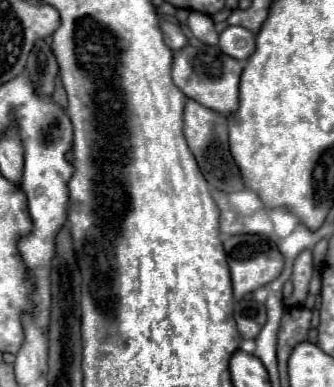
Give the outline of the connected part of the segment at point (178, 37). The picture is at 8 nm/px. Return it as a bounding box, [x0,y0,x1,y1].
[161,20,187,50]

